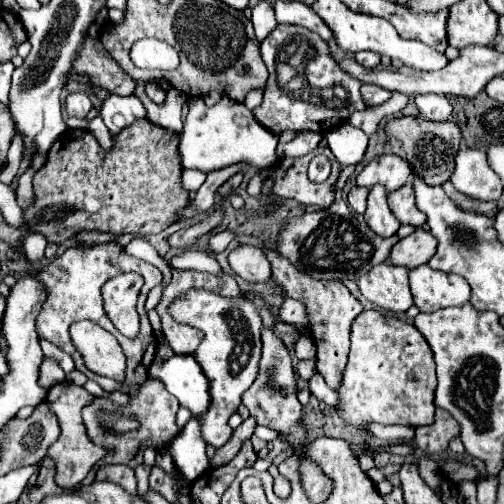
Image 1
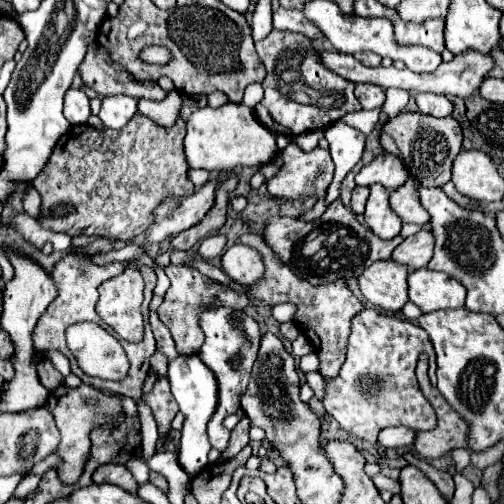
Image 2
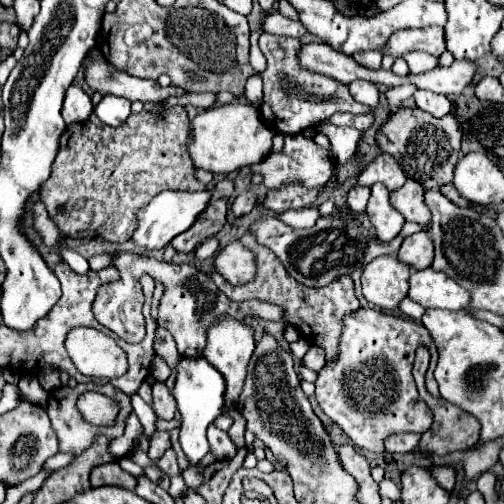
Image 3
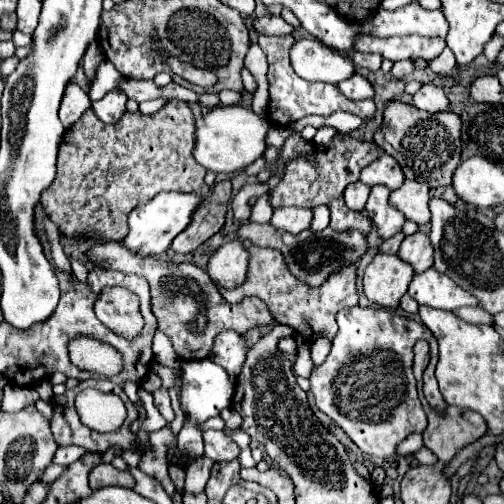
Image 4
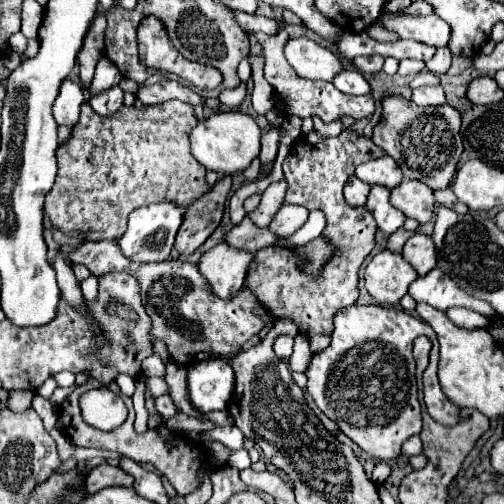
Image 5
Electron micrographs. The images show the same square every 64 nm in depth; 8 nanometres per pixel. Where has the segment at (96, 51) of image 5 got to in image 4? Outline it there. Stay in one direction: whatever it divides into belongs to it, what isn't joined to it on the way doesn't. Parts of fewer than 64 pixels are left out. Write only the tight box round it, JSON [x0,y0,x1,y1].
[82,40,104,80]

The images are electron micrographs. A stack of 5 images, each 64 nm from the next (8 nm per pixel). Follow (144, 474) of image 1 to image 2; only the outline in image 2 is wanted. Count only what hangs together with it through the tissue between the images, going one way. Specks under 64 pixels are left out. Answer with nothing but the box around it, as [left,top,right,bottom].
[125,458,150,485]

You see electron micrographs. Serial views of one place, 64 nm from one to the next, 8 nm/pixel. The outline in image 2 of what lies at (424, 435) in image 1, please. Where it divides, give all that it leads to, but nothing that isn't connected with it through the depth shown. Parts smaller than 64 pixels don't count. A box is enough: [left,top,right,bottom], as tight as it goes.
[414,356,468,456]

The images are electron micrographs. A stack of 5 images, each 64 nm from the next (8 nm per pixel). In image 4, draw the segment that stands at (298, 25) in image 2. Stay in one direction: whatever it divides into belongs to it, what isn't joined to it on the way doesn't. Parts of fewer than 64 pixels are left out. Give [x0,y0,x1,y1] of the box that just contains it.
[254,14,294,36]

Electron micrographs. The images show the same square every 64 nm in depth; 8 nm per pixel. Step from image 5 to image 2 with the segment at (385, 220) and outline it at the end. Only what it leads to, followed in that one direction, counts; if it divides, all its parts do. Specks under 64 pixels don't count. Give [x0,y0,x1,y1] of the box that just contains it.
[364,184,402,240]

